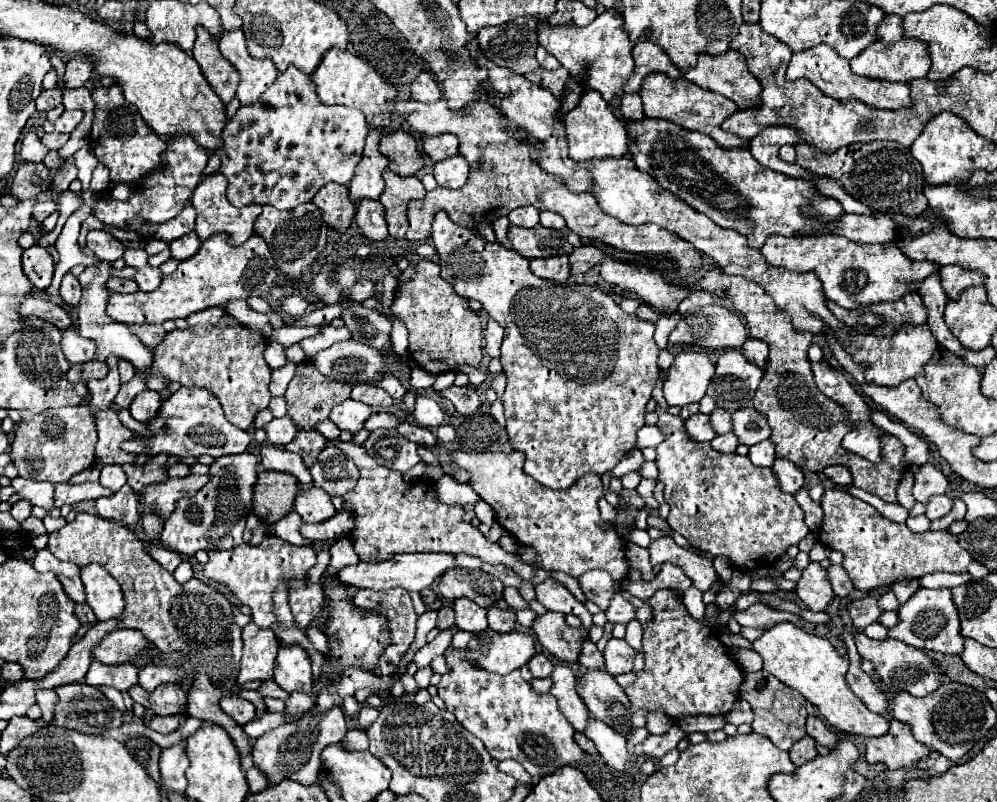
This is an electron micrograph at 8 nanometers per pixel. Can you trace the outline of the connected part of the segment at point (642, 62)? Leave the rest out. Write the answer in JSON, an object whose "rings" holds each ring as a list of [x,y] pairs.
{"rings":[[[636,43],[634,49],[632,49],[632,57],[634,57],[634,71],[632,75],[628,77],[626,85],[622,87],[624,93],[638,93],[640,91],[640,83],[646,75],[654,73],[654,71],[660,71],[660,73],[666,73],[668,77],[672,79],[678,79],[680,77],[680,71],[672,65],[670,57],[666,57],[664,49],[654,45],[654,43]]]}

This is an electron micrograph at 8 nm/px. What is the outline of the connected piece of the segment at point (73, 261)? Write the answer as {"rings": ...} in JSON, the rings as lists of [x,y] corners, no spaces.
{"rings":[[[84,205],[82,209],[78,209],[78,211],[74,211],[74,213],[68,217],[68,221],[66,221],[66,225],[64,225],[64,229],[62,229],[58,241],[56,241],[58,263],[55,265],[52,283],[50,283],[50,287],[46,289],[46,293],[52,295],[52,297],[58,295],[58,289],[60,289],[64,273],[70,271],[74,265],[84,263],[84,265],[90,266],[100,262],[96,256],[86,257],[86,255],[80,251],[80,245],[78,245],[78,235],[80,235],[82,221],[88,219],[88,217],[90,217],[90,209],[86,209],[86,205]]]}

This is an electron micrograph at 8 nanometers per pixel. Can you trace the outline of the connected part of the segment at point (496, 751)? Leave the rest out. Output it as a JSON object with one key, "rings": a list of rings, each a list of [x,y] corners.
{"rings":[[[446,651],[444,653],[448,665],[452,667],[450,673],[442,675],[440,685],[438,685],[438,695],[444,699],[446,709],[456,715],[456,719],[478,739],[484,741],[488,753],[496,761],[504,759],[514,759],[524,765],[524,769],[532,775],[534,783],[550,773],[556,773],[558,769],[572,765],[576,767],[584,759],[584,751],[576,745],[574,741],[574,727],[566,721],[566,717],[560,713],[556,699],[550,693],[536,693],[530,683],[526,683],[520,677],[520,671],[516,669],[514,673],[508,675],[496,675],[488,673],[480,667],[474,667],[464,661],[464,651]]]}

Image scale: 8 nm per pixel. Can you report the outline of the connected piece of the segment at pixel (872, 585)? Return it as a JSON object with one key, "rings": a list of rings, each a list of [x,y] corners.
{"rings":[[[826,489],[820,505],[824,509],[820,541],[830,549],[844,553],[842,567],[860,591],[872,591],[880,585],[892,585],[904,579],[920,579],[934,571],[964,573],[972,561],[972,557],[958,545],[958,537],[948,531],[912,533],[904,523],[894,523],[882,517],[872,505],[850,495],[846,489]]]}

